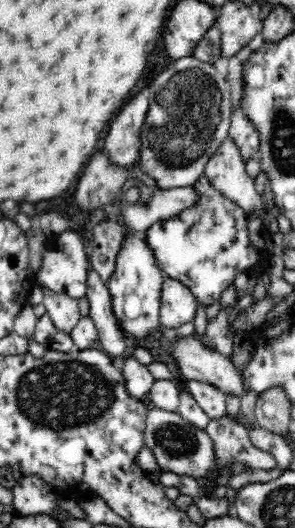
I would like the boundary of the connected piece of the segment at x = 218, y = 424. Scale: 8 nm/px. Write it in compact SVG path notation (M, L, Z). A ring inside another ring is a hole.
M225 415L210 419L205 429L214 440L216 460L220 464L236 460L253 469L270 470L277 466L273 455L253 446L248 429L241 421L231 420Z

